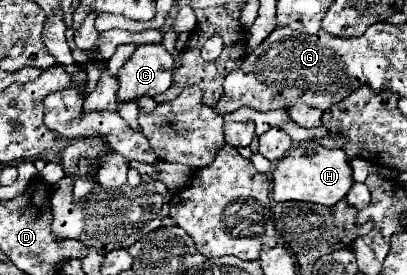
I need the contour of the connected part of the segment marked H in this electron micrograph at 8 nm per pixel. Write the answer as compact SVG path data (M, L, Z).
M315 140L301 142L291 148L277 164L273 172L273 200L275 202L313 202L323 206L337 204L353 186L351 164L347 162L345 152L327 150Z

